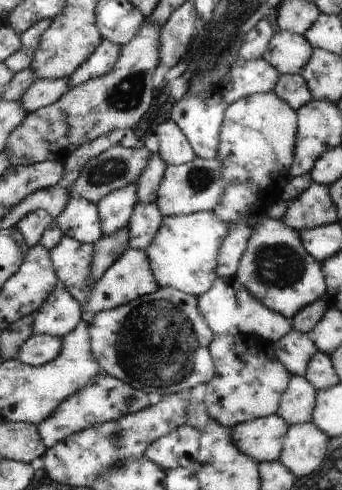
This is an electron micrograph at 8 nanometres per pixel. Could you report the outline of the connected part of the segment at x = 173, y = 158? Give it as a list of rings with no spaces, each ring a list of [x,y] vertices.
[[[170,118],[158,126],[155,135],[160,142],[160,155],[169,165],[182,165],[197,159],[198,154],[182,126]]]

